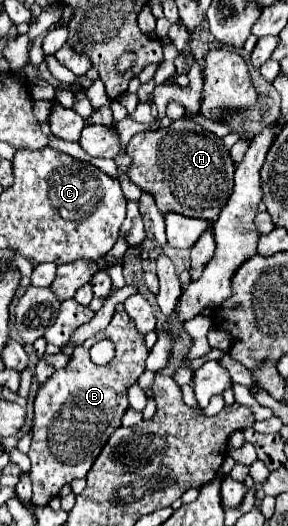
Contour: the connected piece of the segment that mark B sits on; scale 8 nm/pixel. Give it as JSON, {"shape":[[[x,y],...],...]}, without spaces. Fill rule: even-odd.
{"shape":[[[125,311],[115,313],[103,331],[75,347],[69,363],[57,369],[39,387],[35,397],[33,439],[27,453],[31,459],[33,505],[47,505],[59,495],[63,485],[83,479],[89,473],[109,435],[121,427],[121,417],[127,409],[127,389],[135,385],[145,371],[147,355],[149,351],[145,349],[143,335],[135,329],[129,315]],[[103,339],[115,345],[115,357],[107,365],[95,365],[89,357],[89,349]]]}

